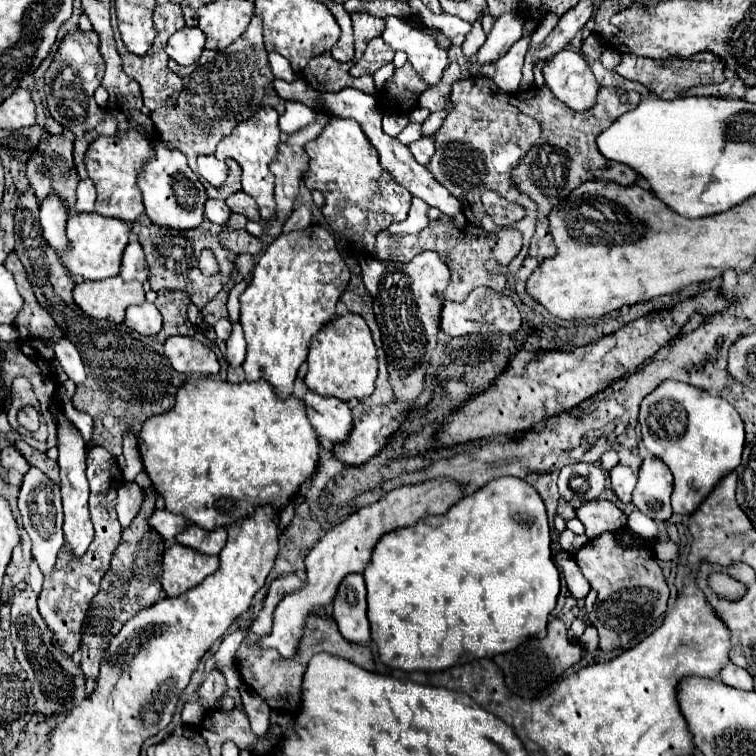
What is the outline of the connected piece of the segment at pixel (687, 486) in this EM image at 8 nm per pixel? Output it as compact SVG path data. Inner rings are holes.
M665 380L643 398L639 424L645 448L663 460L675 476L671 506L677 514L693 514L719 480L741 462L745 442L743 420L727 400L711 396L701 388Z

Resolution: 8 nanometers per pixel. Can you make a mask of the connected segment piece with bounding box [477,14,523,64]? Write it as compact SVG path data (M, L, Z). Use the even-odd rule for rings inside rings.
M503 14L495 20L493 30L487 34L485 44L477 52L477 62L497 62L519 38L523 30L523 18L519 14Z

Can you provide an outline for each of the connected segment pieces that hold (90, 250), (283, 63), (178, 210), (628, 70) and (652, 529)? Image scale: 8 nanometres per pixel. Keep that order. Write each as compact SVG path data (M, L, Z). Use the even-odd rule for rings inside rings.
M97 212L91 214L71 214L67 220L67 250L61 254L61 264L67 268L69 276L83 280L105 280L119 274L119 260L123 248L129 242L131 224L115 218L103 218Z
M269 54L269 62L271 62L271 70L273 70L273 76L275 76L275 78L285 78L287 82L293 82L295 78L299 78L299 76L291 70L289 62L287 62L283 56L279 56L279 54Z
M161 140L151 142L153 156L147 158L147 162L139 170L137 186L143 192L143 204L145 204L145 214L155 220L159 226L169 226L175 230L187 230L199 226L205 216L203 216L203 204L207 200L205 188L195 176L195 172L187 166L185 156L163 144Z
M699 52L691 58L669 58L669 60L649 60L635 54L621 54L621 62L615 66L615 72L627 80L635 80L647 86L653 94L661 96L665 90L679 94L697 84L723 82L723 68L725 68L723 60L713 52Z
M633 510L629 514L627 528L633 530L633 532L637 532L637 534L641 534L641 536L645 536L645 538L655 538L659 534L657 524L649 516L645 516L643 512L639 512L639 510Z

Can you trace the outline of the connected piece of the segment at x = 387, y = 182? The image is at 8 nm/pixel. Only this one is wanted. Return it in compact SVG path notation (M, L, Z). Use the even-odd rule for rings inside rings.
M335 118L315 140L305 144L305 152L309 156L309 172L303 182L309 190L323 192L323 216L327 224L339 240L349 246L349 250L371 254L377 232L407 218L411 194L407 194L403 186L395 184L389 172L379 168L375 148L367 136L363 136L363 130L355 120Z

